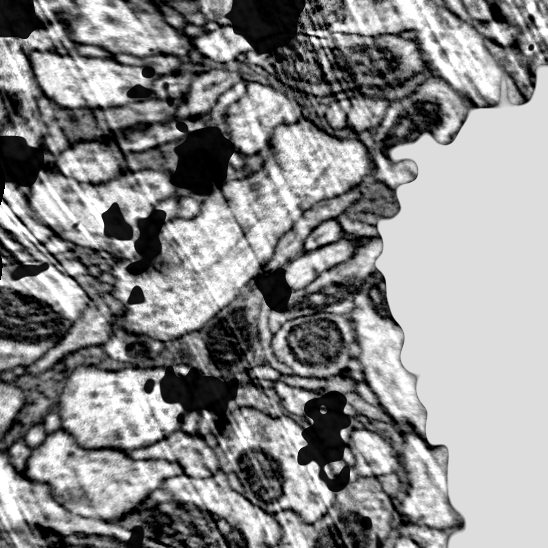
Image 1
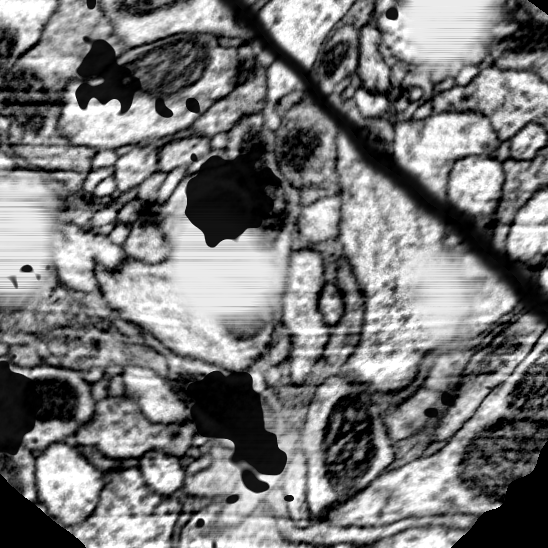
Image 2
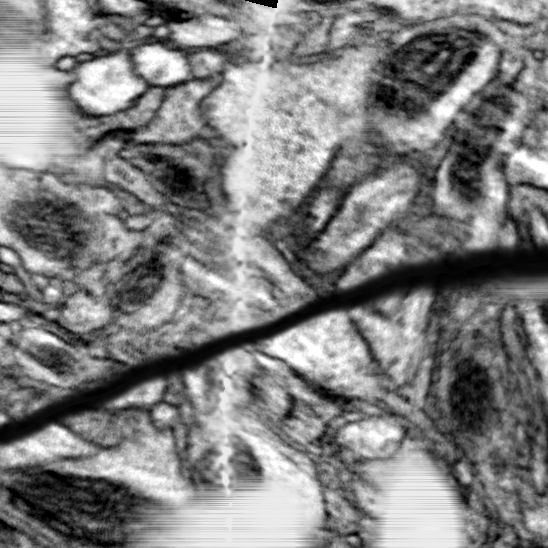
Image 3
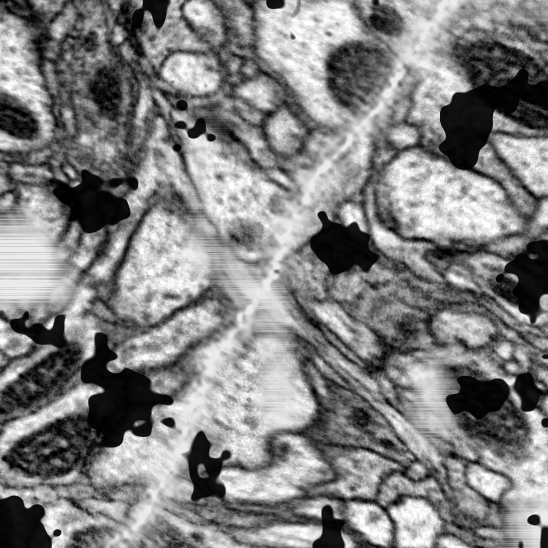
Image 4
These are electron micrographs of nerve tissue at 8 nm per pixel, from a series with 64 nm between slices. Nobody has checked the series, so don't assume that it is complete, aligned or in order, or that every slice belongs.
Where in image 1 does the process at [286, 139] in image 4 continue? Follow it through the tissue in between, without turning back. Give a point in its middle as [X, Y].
[298, 402]

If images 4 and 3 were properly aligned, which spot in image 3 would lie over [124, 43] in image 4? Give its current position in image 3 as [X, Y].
[453, 462]

